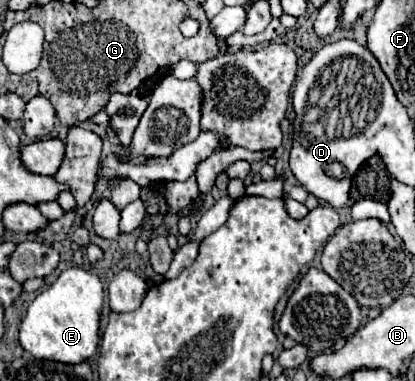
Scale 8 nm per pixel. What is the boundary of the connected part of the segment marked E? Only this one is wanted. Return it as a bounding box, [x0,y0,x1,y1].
[20,266,102,364]

